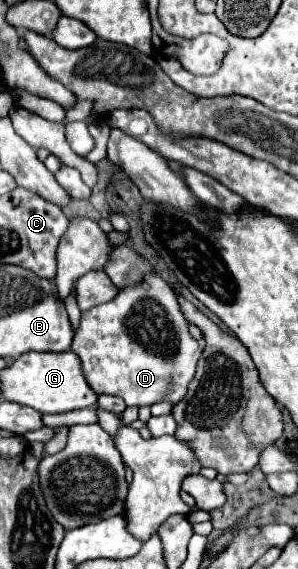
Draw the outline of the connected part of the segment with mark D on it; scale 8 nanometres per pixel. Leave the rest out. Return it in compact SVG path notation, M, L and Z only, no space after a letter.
M148 271L140 283L122 289L110 303L84 311L70 349L82 359L84 373L92 389L98 394L118 395L128 407L144 407L160 401L178 403L186 395L198 357L202 355L200 343L188 331L188 321L178 307L176 293L156 271Z

